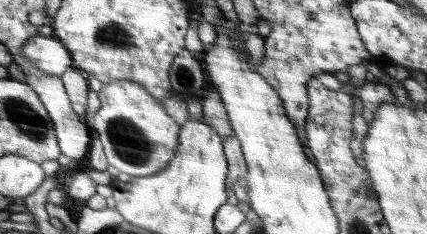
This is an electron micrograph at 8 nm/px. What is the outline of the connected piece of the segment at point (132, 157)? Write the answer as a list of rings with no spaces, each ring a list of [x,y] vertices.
[[[129,79],[103,84],[98,94],[102,106],[95,113],[90,127],[95,129],[105,145],[109,163],[120,172],[136,177],[164,171],[177,152],[180,125],[166,113],[163,102],[141,83]]]

